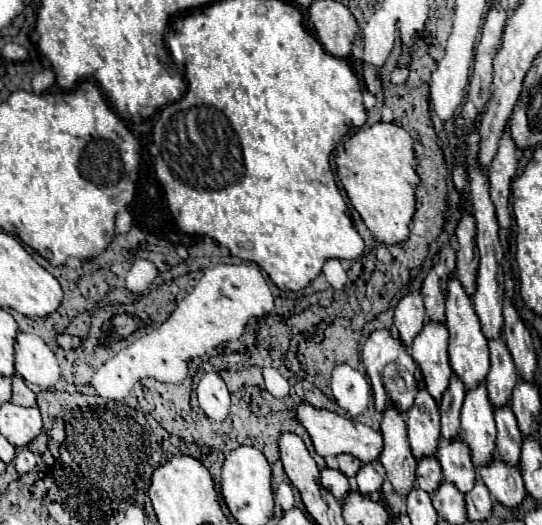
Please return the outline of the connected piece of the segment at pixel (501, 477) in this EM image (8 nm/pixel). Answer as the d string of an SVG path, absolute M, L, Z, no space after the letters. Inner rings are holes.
M494 457L490 465L478 467L478 475L490 489L492 497L510 509L516 509L516 505L520 505L526 495L520 469L516 465L504 463L500 457Z

